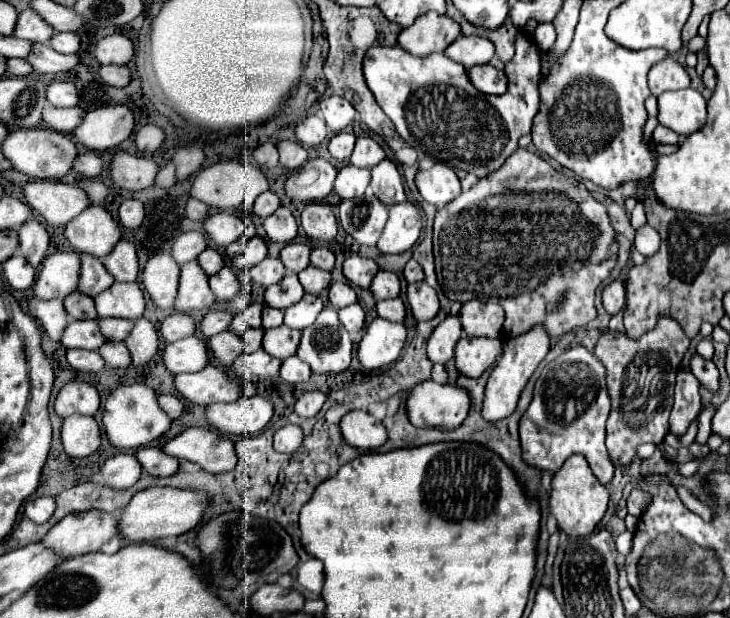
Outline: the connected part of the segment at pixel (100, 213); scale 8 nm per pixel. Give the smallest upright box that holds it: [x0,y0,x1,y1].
[65,206,121,258]

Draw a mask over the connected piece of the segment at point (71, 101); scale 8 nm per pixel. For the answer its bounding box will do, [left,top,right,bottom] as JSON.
[47,82,77,108]

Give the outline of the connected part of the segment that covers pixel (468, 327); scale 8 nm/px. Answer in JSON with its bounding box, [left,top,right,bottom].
[461,300,503,338]

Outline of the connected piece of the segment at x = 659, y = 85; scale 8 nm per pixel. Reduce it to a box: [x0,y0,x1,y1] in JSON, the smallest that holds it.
[649,58,689,96]

